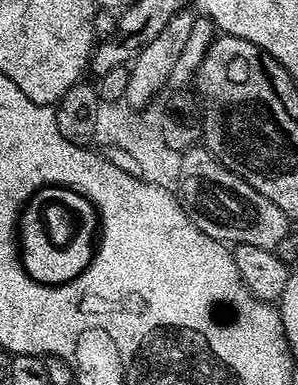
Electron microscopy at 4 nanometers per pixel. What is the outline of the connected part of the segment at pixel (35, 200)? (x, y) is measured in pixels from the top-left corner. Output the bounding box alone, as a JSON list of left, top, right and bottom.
[17,187,99,287]

